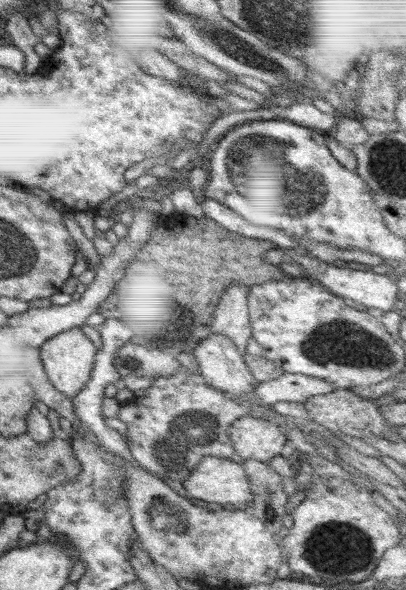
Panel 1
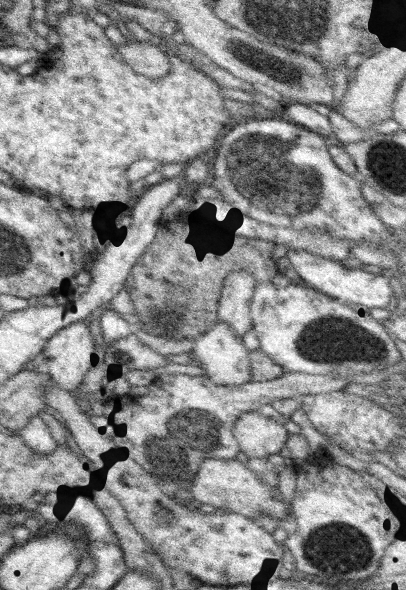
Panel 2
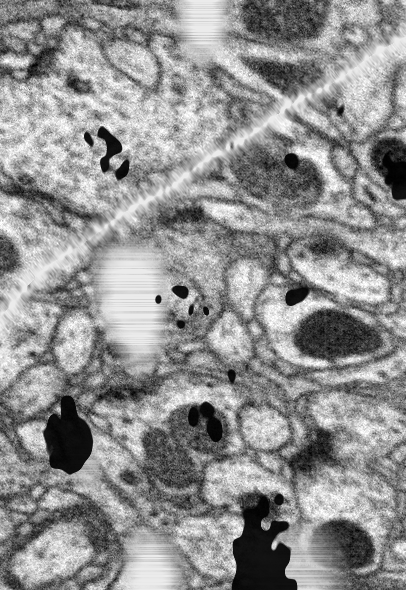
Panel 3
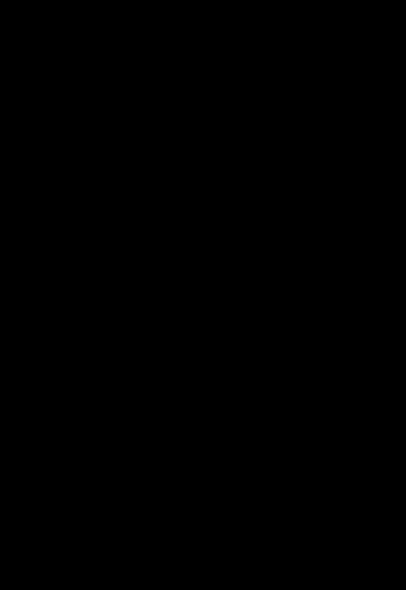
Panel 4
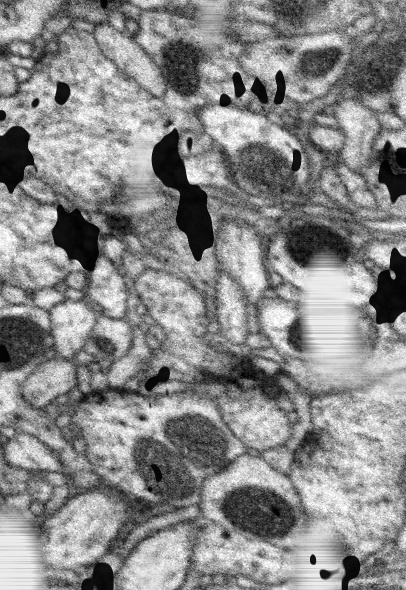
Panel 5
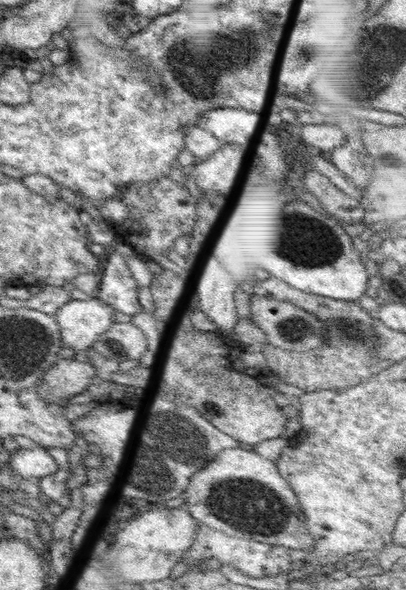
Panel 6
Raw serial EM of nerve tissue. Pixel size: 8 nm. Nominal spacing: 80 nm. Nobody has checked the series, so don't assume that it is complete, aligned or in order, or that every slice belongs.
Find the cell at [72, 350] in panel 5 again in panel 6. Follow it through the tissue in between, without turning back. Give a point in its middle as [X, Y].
[81, 322]

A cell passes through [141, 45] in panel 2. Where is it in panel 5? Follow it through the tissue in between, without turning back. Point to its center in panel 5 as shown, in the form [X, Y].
[132, 61]

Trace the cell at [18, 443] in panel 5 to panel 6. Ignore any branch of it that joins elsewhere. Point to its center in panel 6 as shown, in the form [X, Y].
[34, 463]

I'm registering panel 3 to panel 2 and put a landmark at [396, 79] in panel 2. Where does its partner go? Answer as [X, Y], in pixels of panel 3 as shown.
[400, 76]

